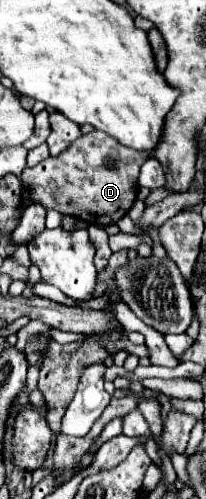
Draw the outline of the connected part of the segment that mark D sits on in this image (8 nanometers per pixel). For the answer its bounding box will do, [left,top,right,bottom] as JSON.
[20,131,148,227]

